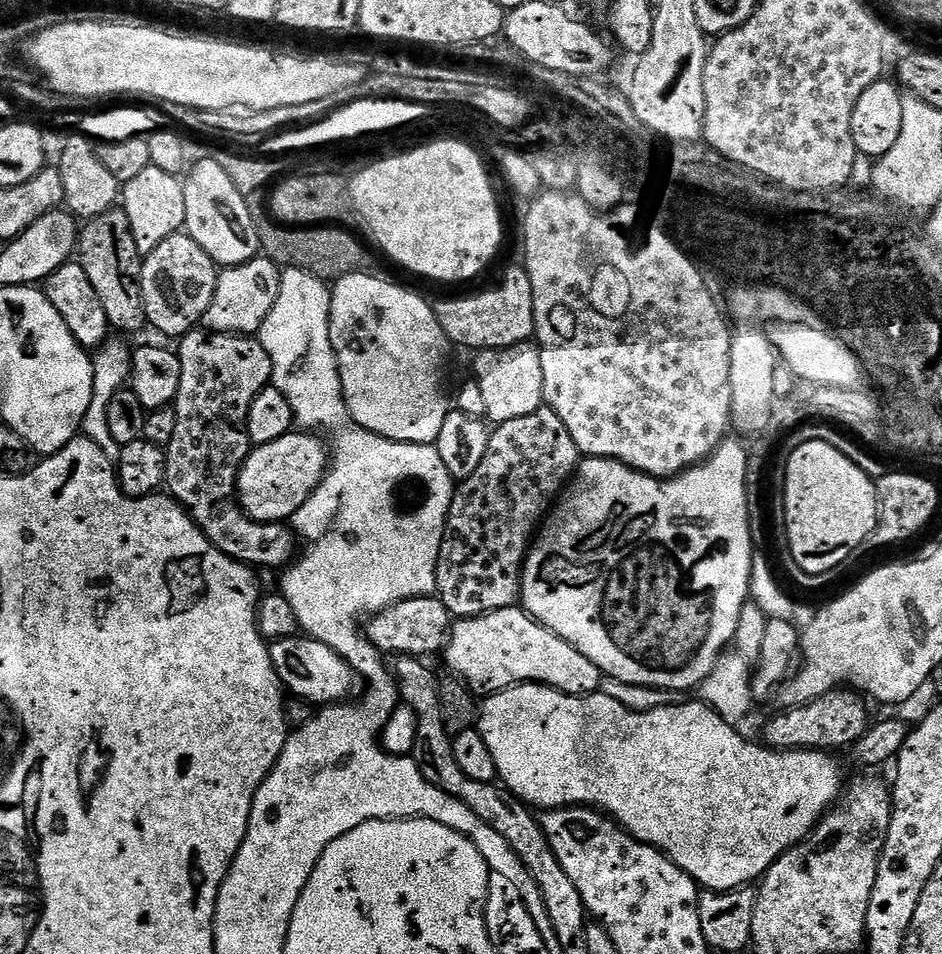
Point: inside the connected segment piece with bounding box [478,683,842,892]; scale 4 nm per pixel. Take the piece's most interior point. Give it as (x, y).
(678, 777)

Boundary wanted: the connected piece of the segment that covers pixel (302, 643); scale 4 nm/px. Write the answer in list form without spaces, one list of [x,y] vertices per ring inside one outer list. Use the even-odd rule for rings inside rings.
[[[297,634],[271,645],[272,661],[278,678],[292,696],[301,696],[317,706],[327,706],[347,701],[353,695],[358,677],[351,666],[326,642],[318,642],[310,636]]]

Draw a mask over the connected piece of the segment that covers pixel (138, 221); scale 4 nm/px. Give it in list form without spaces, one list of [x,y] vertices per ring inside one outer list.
[[[149,164],[142,174],[123,181],[122,207],[126,218],[130,218],[130,230],[134,234],[134,242],[142,254],[154,250],[161,242],[166,242],[175,232],[185,231],[186,196],[180,176],[166,174],[166,170],[158,170],[158,166]]]

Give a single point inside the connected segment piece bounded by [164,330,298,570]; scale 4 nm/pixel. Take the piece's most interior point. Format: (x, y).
(222, 373)

